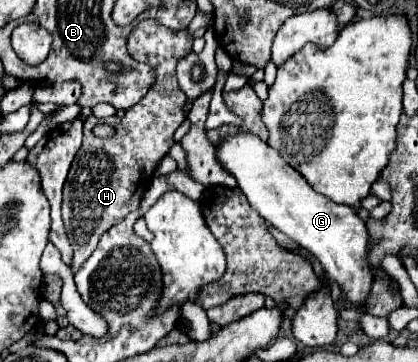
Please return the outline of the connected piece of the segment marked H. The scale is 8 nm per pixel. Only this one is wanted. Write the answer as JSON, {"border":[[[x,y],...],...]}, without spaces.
{"border":[[[155,19],[137,23],[127,39],[127,49],[131,57],[151,65],[157,71],[157,83],[147,91],[145,99],[141,99],[129,109],[129,113],[125,113],[121,123],[113,123],[113,137],[95,137],[93,127],[101,121],[93,115],[85,119],[83,145],[75,155],[63,187],[63,223],[67,237],[75,247],[75,271],[93,253],[101,235],[109,227],[123,221],[129,211],[135,211],[139,207],[143,191],[149,185],[149,177],[153,175],[157,163],[169,153],[173,145],[173,133],[185,121],[183,105],[187,99],[177,85],[175,67],[183,55],[191,53],[191,45],[193,35],[189,29],[173,31]]]}

